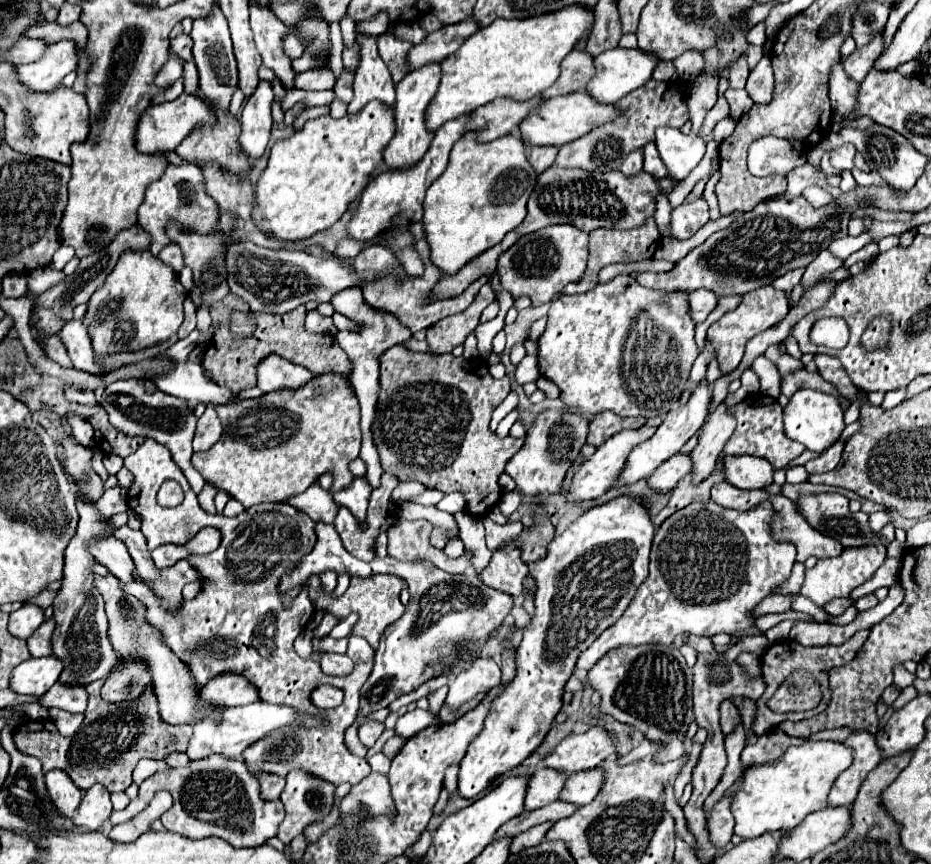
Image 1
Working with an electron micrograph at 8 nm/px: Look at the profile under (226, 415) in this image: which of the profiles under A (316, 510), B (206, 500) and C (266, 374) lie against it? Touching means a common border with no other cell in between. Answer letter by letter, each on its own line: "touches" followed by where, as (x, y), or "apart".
A: touches (301, 491)
B: touches (212, 485)
C: touches (290, 388)

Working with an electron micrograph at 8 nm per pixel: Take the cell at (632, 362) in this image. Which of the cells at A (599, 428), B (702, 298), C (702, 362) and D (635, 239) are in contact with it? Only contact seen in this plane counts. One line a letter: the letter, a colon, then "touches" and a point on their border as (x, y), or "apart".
A: touches (620, 414)
B: touches (689, 309)
C: touches (691, 367)
D: touches (582, 292)

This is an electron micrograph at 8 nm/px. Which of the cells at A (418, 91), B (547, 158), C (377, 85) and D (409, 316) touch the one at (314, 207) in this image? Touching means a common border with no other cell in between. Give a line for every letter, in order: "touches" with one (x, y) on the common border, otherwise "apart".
A: touches (393, 135)
B: apart
C: touches (371, 101)
D: apart

